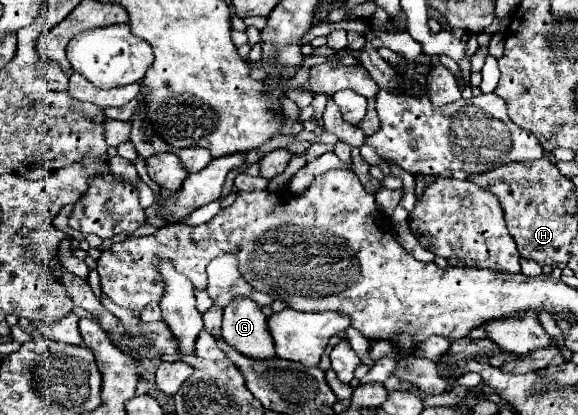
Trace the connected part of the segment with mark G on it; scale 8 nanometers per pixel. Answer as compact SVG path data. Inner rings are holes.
M239 298L223 310L221 336L233 350L247 358L269 360L277 356L267 318L253 300Z

